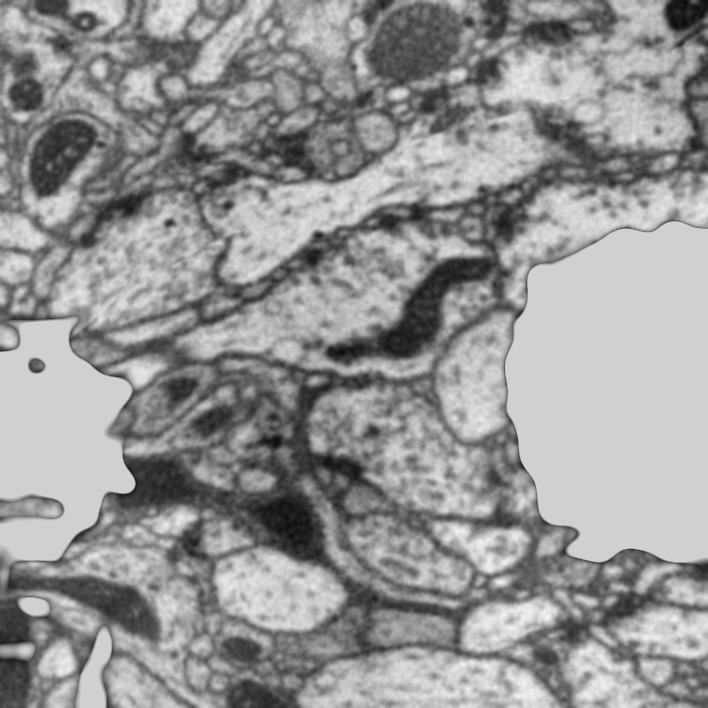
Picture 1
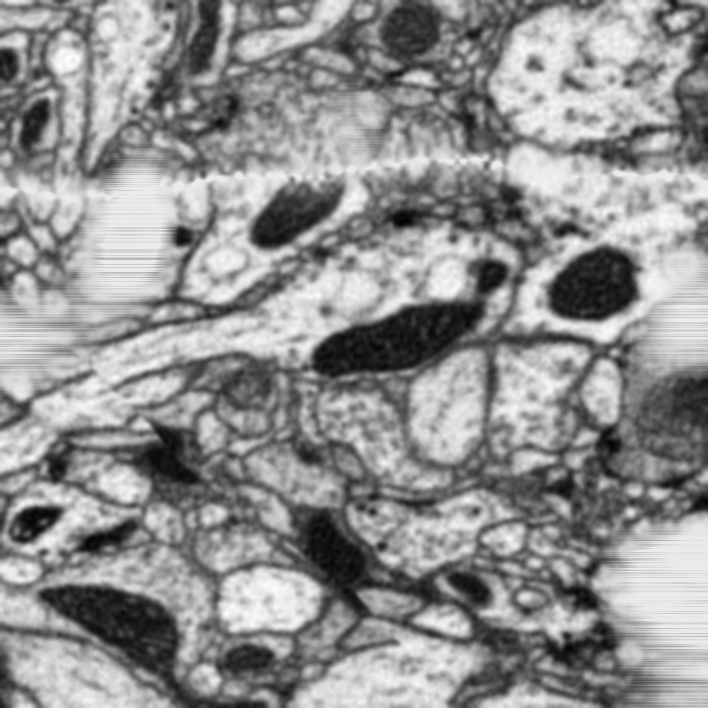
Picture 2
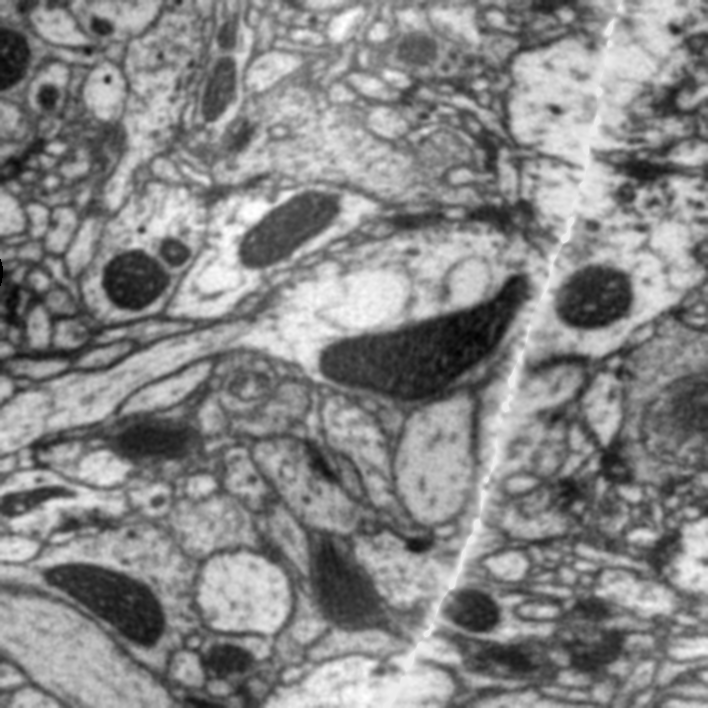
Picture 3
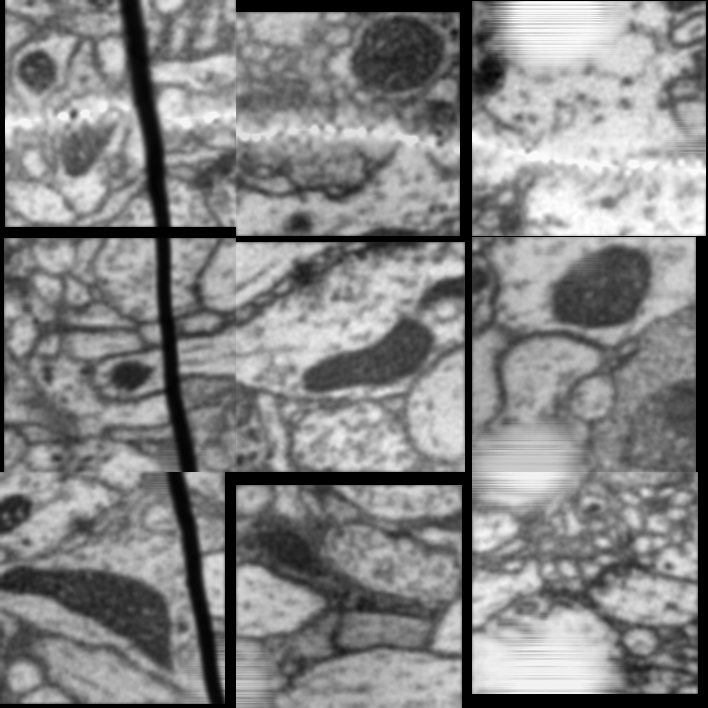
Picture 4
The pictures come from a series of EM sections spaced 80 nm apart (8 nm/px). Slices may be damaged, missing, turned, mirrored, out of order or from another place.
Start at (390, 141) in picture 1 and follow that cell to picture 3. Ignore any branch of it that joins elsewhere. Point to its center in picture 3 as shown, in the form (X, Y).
(387, 122)

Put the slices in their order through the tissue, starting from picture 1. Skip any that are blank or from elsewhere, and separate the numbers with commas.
1, 4, 2, 3

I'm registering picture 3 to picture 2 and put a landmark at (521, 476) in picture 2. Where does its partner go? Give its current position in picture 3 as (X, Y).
(516, 502)

